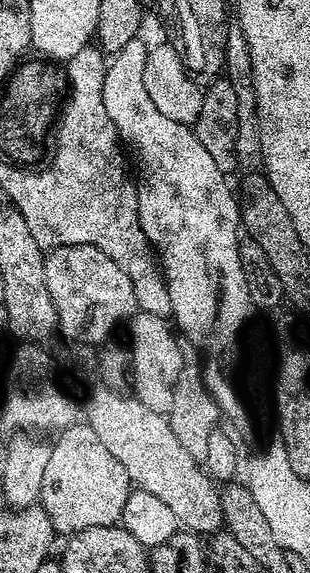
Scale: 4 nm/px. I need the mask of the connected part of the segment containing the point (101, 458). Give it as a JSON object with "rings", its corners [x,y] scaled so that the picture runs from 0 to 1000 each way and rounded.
{"rings":[[[242,736],[197,749],[161,775],[142,848],[129,848],[129,885],[168,904],[177,930],[235,932],[297,918],[361,918],[394,906],[400,876],[426,843],[400,813],[323,771],[319,761],[274,736]]]}

